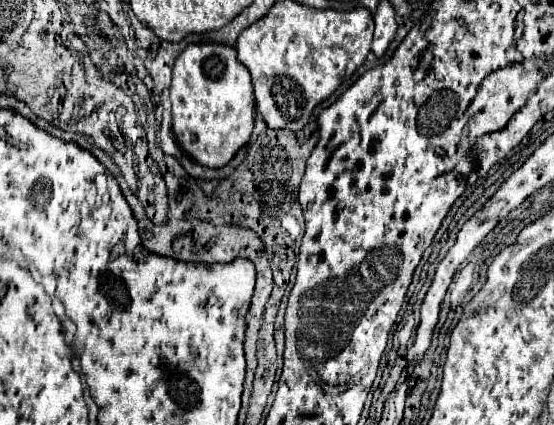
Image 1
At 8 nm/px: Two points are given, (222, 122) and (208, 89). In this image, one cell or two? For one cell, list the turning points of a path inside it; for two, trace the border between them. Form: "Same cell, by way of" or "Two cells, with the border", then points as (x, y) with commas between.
Same cell, by way of (221, 102)

